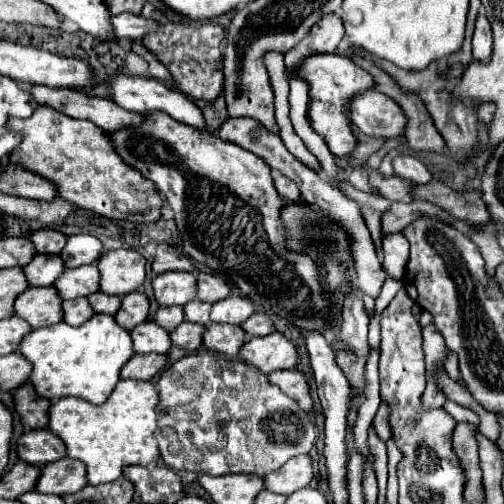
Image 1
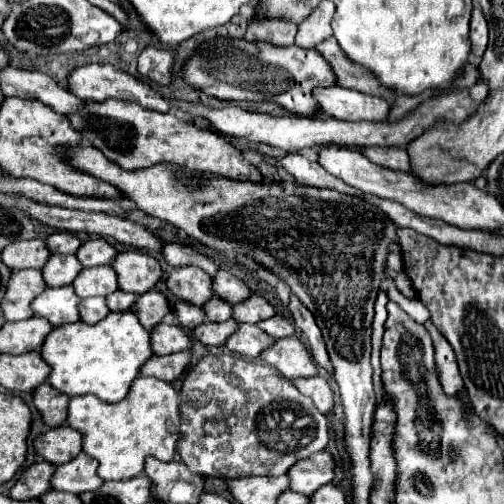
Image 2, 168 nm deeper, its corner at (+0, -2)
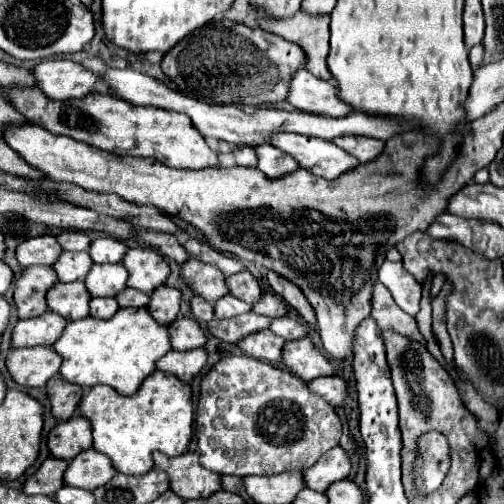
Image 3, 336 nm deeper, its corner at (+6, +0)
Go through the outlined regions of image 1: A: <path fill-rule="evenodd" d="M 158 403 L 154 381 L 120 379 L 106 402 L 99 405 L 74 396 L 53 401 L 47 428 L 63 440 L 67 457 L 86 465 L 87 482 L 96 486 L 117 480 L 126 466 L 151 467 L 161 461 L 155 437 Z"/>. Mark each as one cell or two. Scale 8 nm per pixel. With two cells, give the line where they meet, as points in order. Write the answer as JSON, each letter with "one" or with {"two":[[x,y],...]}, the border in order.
{"A":"one"}

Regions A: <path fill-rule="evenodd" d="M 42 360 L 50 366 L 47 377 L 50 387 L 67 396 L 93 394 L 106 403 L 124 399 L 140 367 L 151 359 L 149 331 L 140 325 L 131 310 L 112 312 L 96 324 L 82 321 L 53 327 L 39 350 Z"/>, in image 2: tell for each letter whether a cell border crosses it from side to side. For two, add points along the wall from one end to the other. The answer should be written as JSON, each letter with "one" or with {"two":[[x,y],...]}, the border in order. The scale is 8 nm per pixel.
{"A":"one"}

